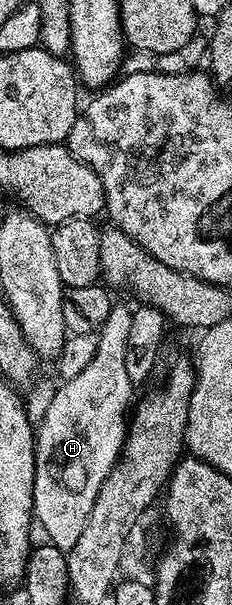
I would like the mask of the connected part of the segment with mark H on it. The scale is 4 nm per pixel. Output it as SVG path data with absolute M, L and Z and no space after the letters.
M112 306L105 325L97 334L97 353L77 377L66 380L55 392L52 404L44 419L37 423L35 437L35 476L33 477L33 497L31 505L34 518L43 526L47 534L46 542L68 553L80 540L84 532L94 502L101 491L102 483L120 459L123 444L128 435L129 409L133 384L129 381L129 369L125 369L125 353L129 349L129 327L132 308Z

